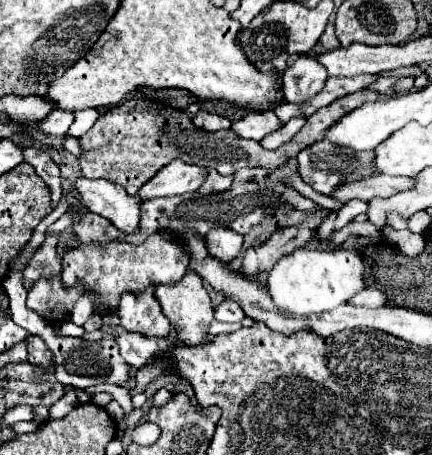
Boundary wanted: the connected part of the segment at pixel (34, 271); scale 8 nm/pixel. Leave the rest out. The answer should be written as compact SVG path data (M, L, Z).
M49 234L43 242L43 246L33 254L33 260L29 260L29 266L23 270L23 286L29 290L37 278L53 278L51 270L55 266L61 266L61 260L57 258L55 252L57 246L57 236Z

